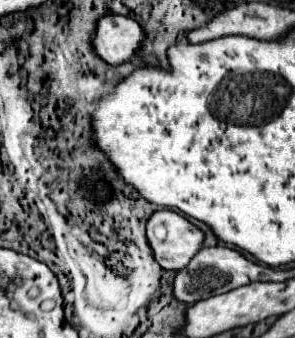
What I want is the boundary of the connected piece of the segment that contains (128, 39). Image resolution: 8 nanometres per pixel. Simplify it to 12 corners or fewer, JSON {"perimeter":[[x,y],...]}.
{"perimeter":[[103,16],[95,52],[111,66],[143,48],[143,26],[125,16]]}

